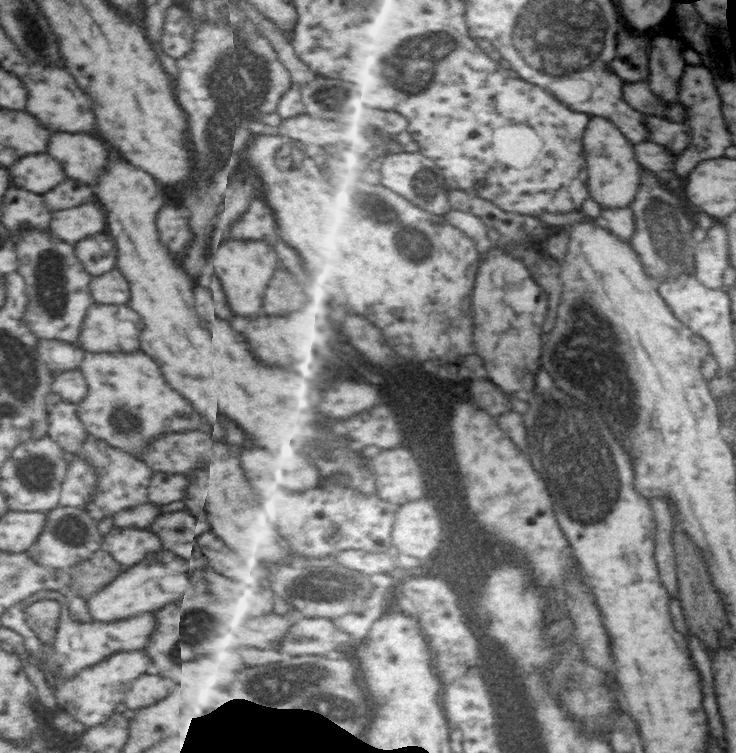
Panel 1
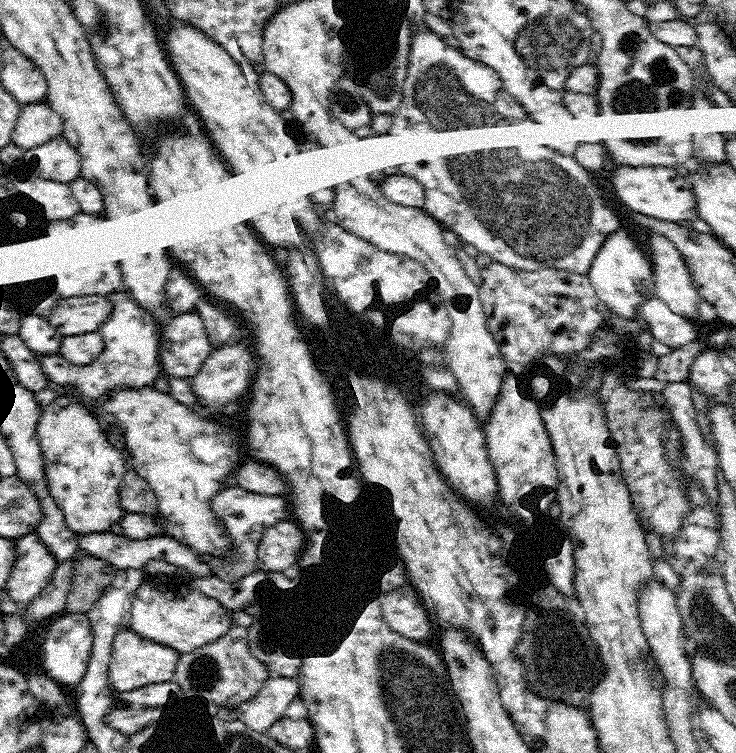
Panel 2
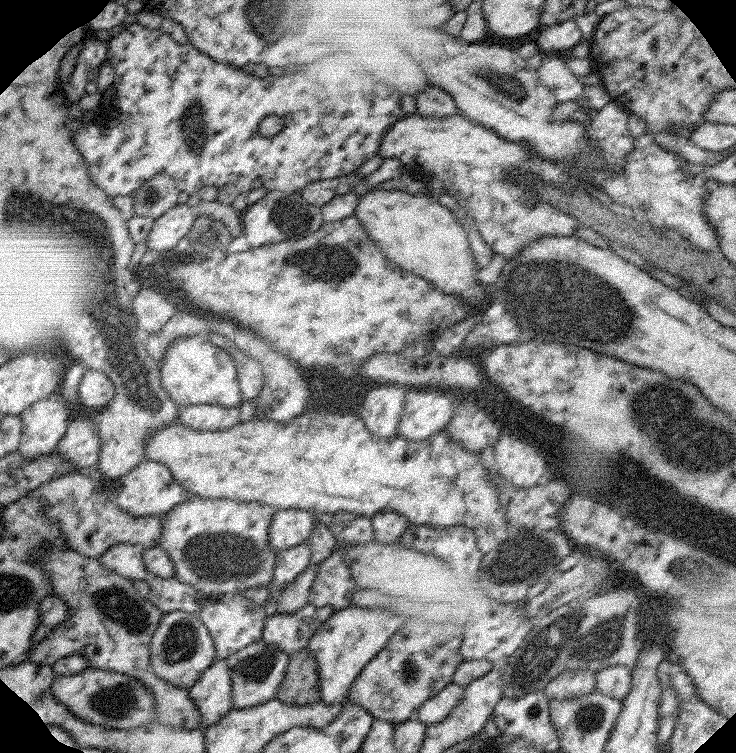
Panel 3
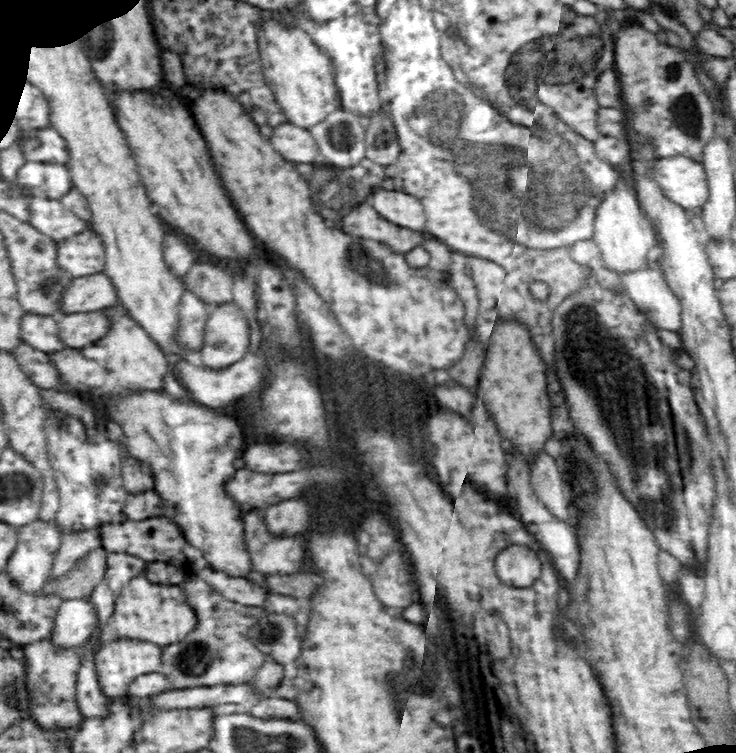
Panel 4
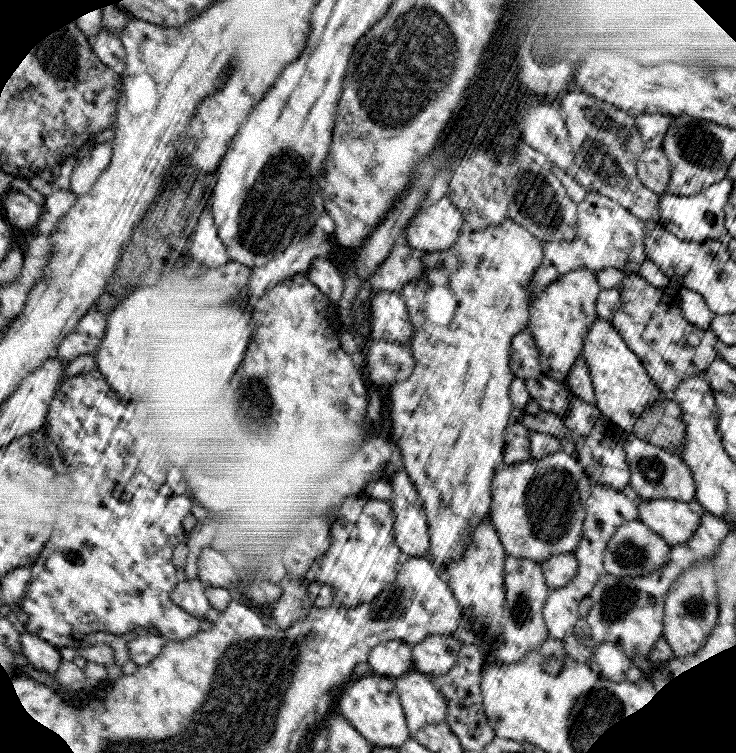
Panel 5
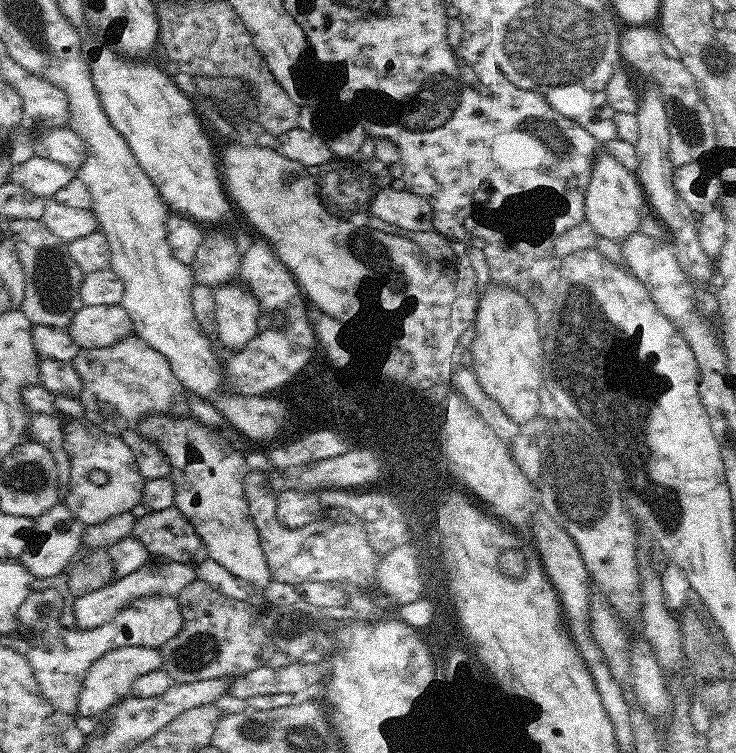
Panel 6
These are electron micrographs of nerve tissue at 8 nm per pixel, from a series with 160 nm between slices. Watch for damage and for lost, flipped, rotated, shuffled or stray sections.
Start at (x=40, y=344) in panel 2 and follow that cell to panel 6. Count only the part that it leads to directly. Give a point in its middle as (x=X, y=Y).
(x=54, y=343)

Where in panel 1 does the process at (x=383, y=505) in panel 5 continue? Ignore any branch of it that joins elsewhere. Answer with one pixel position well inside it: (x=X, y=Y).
(x=245, y=268)

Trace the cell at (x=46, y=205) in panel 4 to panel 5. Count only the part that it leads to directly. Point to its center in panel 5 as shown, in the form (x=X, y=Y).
(x=422, y=702)

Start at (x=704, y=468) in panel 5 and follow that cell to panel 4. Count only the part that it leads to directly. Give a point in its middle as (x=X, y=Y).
(x=25, y=619)

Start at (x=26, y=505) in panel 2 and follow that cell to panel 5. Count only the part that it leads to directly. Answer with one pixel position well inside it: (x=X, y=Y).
(x=634, y=549)

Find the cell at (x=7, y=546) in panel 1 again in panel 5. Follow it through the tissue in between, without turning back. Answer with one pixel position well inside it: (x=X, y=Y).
(x=672, y=521)

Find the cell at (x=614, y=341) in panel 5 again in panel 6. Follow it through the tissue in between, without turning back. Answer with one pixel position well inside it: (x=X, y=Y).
(x=160, y=575)

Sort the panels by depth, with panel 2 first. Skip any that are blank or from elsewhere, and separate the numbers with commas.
2, 4, 6, 1, 3, 5

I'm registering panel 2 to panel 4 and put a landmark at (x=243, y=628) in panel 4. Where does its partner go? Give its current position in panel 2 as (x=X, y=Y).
(x=252, y=637)

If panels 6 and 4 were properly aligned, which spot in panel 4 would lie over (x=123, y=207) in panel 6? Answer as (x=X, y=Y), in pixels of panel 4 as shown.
(x=121, y=207)

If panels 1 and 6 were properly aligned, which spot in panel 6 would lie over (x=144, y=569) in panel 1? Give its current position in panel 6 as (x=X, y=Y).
(x=147, y=564)

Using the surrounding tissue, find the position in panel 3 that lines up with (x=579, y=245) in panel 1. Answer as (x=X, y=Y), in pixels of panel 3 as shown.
(x=443, y=154)

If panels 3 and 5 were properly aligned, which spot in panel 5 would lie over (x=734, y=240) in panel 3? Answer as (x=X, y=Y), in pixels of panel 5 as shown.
(x=220, y=15)

